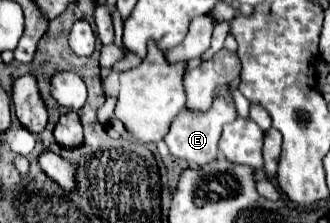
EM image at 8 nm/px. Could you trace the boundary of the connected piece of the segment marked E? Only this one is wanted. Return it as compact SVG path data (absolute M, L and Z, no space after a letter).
M216 96L210 110L206 112L196 112L196 110L186 110L186 108L180 110L178 116L170 124L168 134L164 136L164 142L168 144L172 156L182 158L188 164L202 166L206 162L212 162L212 158L218 158L218 140L220 140L222 126L232 122L236 116L238 116L236 104L224 100L222 96Z

